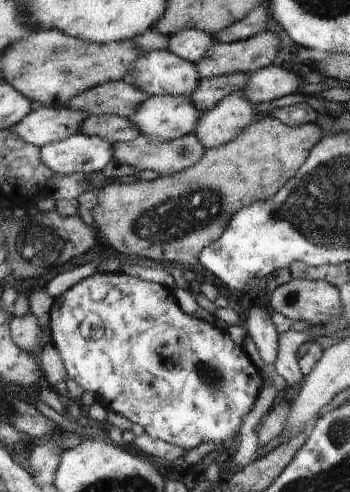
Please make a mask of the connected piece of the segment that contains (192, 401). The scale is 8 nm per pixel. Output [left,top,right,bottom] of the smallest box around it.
[49,271,260,452]

